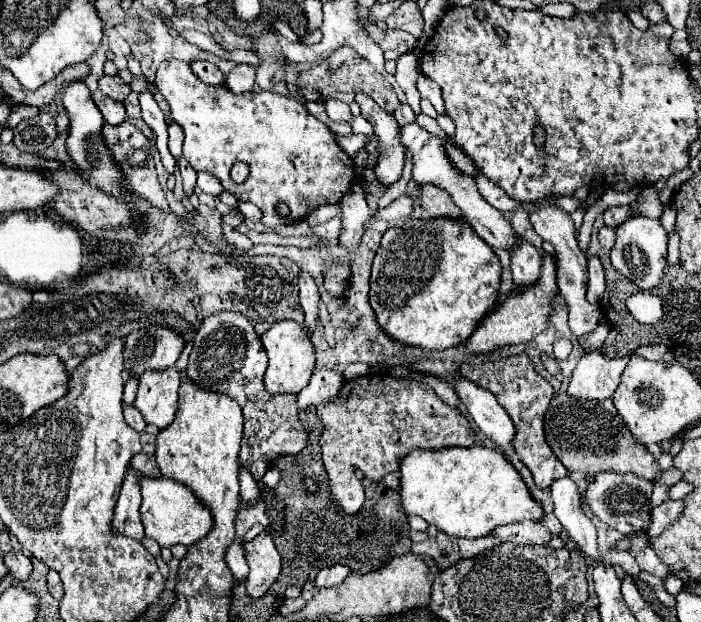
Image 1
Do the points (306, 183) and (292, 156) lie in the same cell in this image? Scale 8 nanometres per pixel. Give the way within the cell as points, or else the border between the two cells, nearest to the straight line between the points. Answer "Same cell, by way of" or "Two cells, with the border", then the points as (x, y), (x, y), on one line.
Same cell, by way of (302, 188), (300, 177), (294, 174), (282, 158)

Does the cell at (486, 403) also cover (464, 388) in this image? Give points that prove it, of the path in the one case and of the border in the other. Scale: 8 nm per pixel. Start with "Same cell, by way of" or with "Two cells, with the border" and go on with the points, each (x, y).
Same cell, by way of (475, 394)

